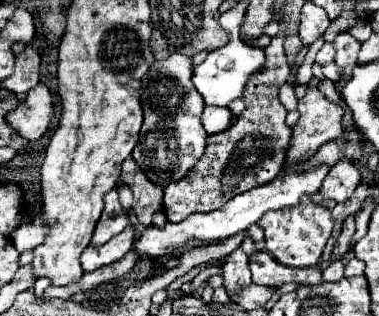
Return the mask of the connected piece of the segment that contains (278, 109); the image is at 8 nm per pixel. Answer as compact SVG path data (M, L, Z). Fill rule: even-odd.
M279 24L277 37L265 51L265 71L257 79L249 79L243 91L247 103L245 111L239 115L239 121L223 133L207 137L207 149L197 165L179 181L169 183L165 189L165 217L171 223L179 223L193 213L209 213L215 207L223 207L233 195L245 193L257 185L269 183L275 179L285 163L285 145L289 143L291 129L285 123L287 109L279 101L279 87L291 75L287 57L285 57L283 30L286 24Z

